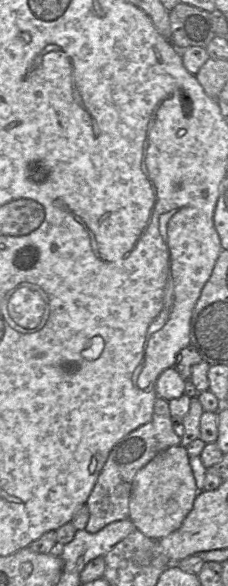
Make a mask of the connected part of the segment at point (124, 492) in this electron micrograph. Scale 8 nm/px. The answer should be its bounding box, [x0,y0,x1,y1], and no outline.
[85,396,181,533]

